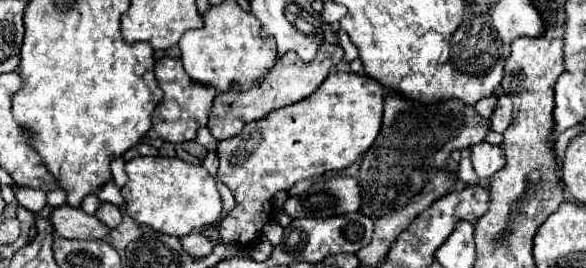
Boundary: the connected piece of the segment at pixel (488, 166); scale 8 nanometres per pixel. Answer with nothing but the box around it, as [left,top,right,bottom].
[471,143,505,181]

